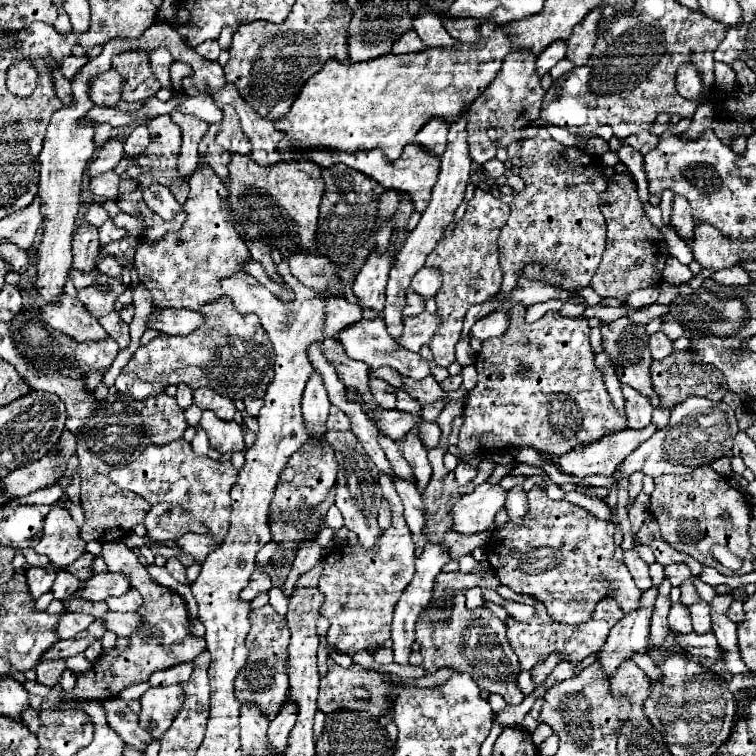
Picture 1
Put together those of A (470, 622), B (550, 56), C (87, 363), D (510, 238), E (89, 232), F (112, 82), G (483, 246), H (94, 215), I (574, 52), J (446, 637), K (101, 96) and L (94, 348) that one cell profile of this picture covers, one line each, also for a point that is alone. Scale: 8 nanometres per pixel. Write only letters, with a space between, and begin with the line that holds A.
A J
B
C L
D
E
F K
G
H
I

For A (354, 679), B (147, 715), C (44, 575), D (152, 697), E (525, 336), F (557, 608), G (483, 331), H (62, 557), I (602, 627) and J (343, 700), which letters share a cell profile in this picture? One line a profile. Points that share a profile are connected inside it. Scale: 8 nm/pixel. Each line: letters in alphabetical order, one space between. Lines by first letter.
A J
B D
C
E
F
G
H
I

